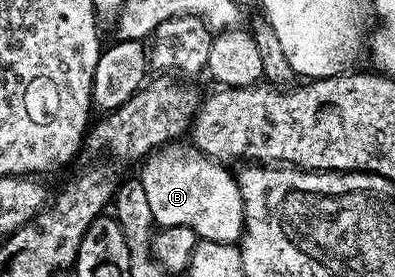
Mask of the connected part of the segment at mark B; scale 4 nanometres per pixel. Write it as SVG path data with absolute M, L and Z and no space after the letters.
M172 142L153 151L143 161L144 169L138 172L138 179L142 182L142 190L146 190L150 211L154 214L157 225L160 228L189 228L194 230L194 234L200 240L236 244L244 231L244 203L233 173L228 173L223 163L203 156L195 146L179 148L180 146L179 143Z

